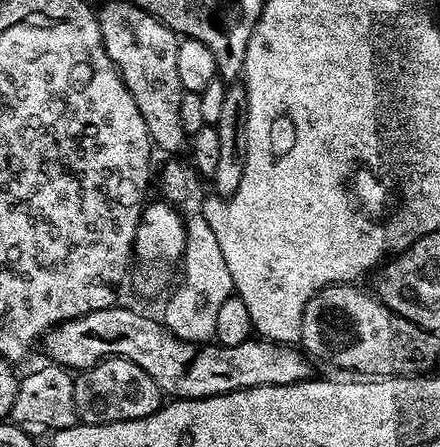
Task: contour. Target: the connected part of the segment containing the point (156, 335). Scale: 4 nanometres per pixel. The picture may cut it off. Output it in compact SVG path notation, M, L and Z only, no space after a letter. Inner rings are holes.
M114 305L107 309L99 309L95 313L75 317L61 324L60 327L51 328L43 337L43 347L45 343L46 353L53 358L50 360L58 367L80 373L105 359L130 359L135 365L139 365L139 369L143 369L143 373L147 373L147 377L151 377L151 381L155 381L155 385L159 385L159 389L166 396L173 399L202 399L263 385L291 385L301 382L302 379L310 378L310 360L292 346L262 341L257 337L250 337L239 345L227 345L226 347L222 347L216 341L188 343L175 337L175 333L165 328L160 318L152 319L151 316L144 315L141 311L132 311L129 307L121 306Z

